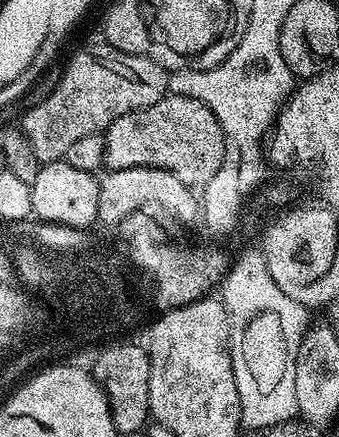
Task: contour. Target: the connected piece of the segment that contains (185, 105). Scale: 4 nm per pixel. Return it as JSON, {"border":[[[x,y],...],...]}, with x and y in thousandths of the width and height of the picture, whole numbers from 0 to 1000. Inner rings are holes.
{"border":[[[522,213],[490,217],[442,245],[419,245],[392,259],[360,263],[313,297],[313,346],[307,378],[322,389],[372,382],[466,382],[525,400],[537,419],[560,428],[599,428],[611,414],[631,410],[661,371],[661,300],[631,254],[608,236],[569,222],[540,222]]]}

